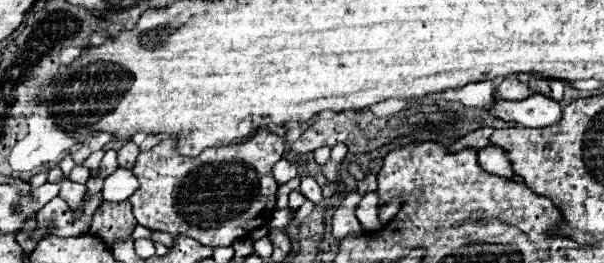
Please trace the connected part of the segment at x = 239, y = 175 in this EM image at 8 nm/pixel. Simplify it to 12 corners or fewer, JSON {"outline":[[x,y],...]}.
{"outline":[[284,141],[140,153],[140,225],[228,247],[268,223]]}

